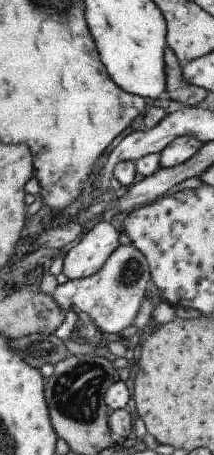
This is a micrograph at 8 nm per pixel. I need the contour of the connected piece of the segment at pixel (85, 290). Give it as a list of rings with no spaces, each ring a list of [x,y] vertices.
[[[131,243],[120,244],[97,273],[82,279],[68,281],[64,285],[59,285],[51,296],[55,299],[56,304],[65,312],[72,310],[79,314],[82,316],[82,323],[84,325],[91,324],[103,334],[104,340],[108,340],[113,338],[117,333],[131,329],[131,324],[135,320],[141,302],[145,297],[145,292],[147,292],[147,282],[149,282],[149,279],[150,268],[144,254]]]

